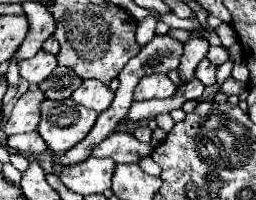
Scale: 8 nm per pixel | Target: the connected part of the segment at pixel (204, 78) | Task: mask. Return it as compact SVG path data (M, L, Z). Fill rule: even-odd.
M203 59L195 69L195 77L203 85L215 85L215 71L217 71L217 67L209 59Z

